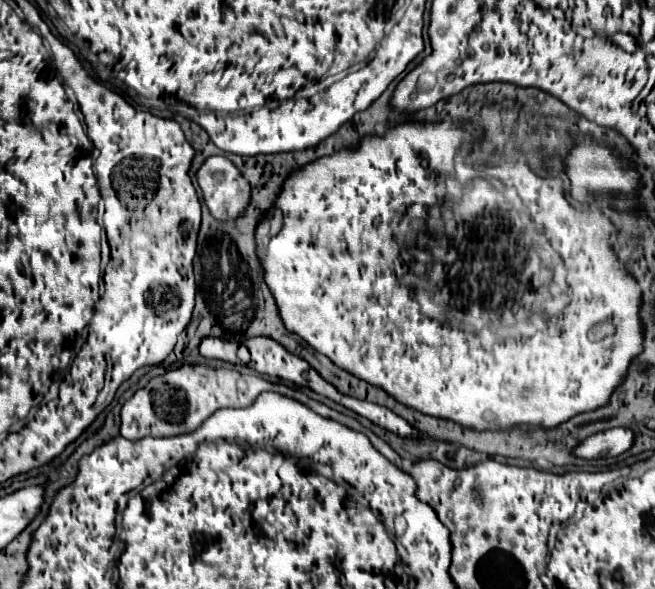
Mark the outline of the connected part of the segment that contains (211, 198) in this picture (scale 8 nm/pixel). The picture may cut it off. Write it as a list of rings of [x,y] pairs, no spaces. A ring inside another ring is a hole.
[[[216,155],[206,157],[196,171],[196,179],[204,203],[216,219],[236,219],[248,205],[250,185],[230,159]]]

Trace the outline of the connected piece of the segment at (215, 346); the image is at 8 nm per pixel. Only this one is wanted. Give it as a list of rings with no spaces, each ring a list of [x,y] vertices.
[[[202,339],[200,343],[200,355],[208,357],[208,359],[220,359],[220,361],[228,361],[228,363],[236,363],[236,355],[234,355],[236,345],[222,341],[222,339]]]

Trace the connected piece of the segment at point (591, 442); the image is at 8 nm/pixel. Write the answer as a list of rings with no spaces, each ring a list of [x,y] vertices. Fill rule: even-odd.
[[[616,427],[612,431],[602,431],[586,441],[582,441],[574,451],[576,457],[598,459],[598,457],[618,457],[632,447],[632,431],[626,427]]]

